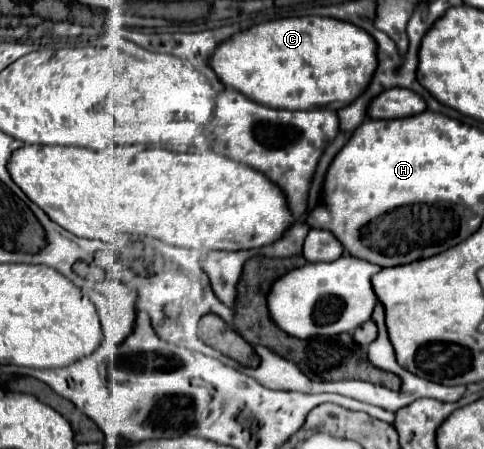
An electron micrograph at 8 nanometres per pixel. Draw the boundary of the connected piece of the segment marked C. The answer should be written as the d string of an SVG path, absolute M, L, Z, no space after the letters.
M293 16L261 22L229 36L215 48L215 54L209 58L209 66L227 88L235 88L259 104L285 110L339 110L349 106L369 86L369 78L377 68L375 50L375 40L351 22L325 16Z

